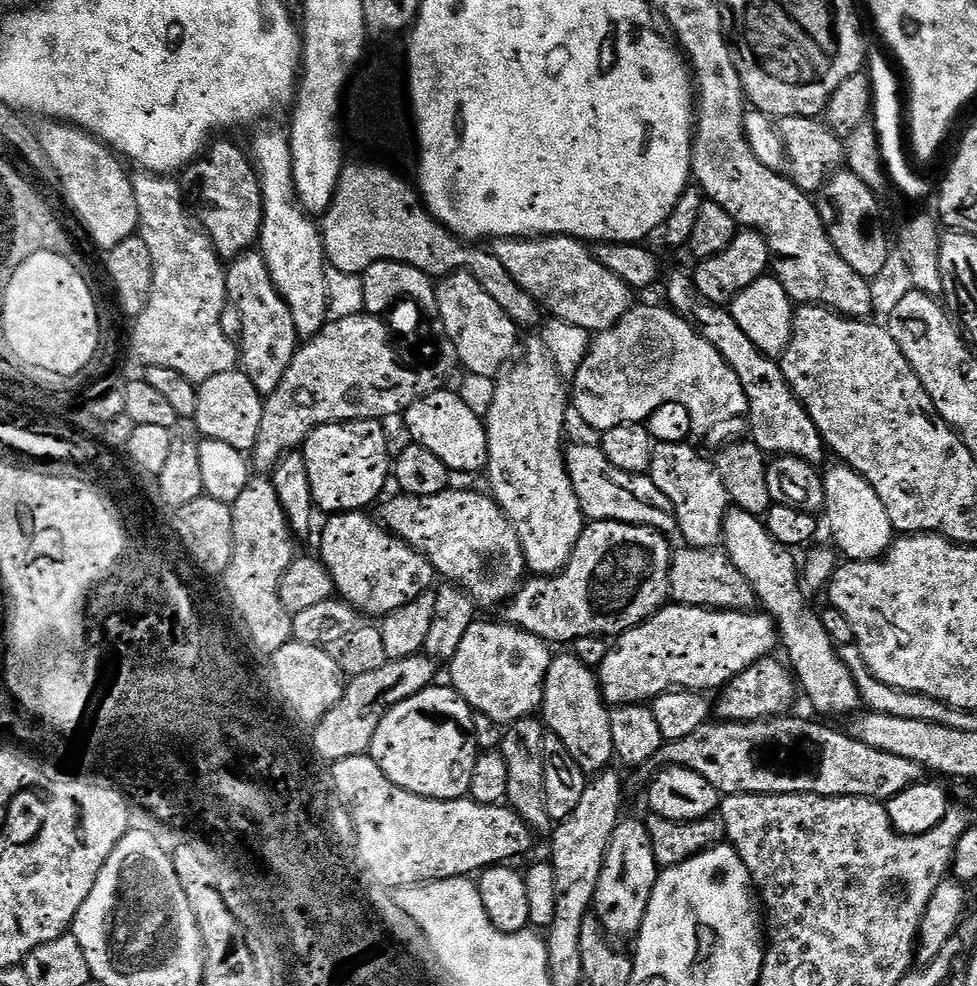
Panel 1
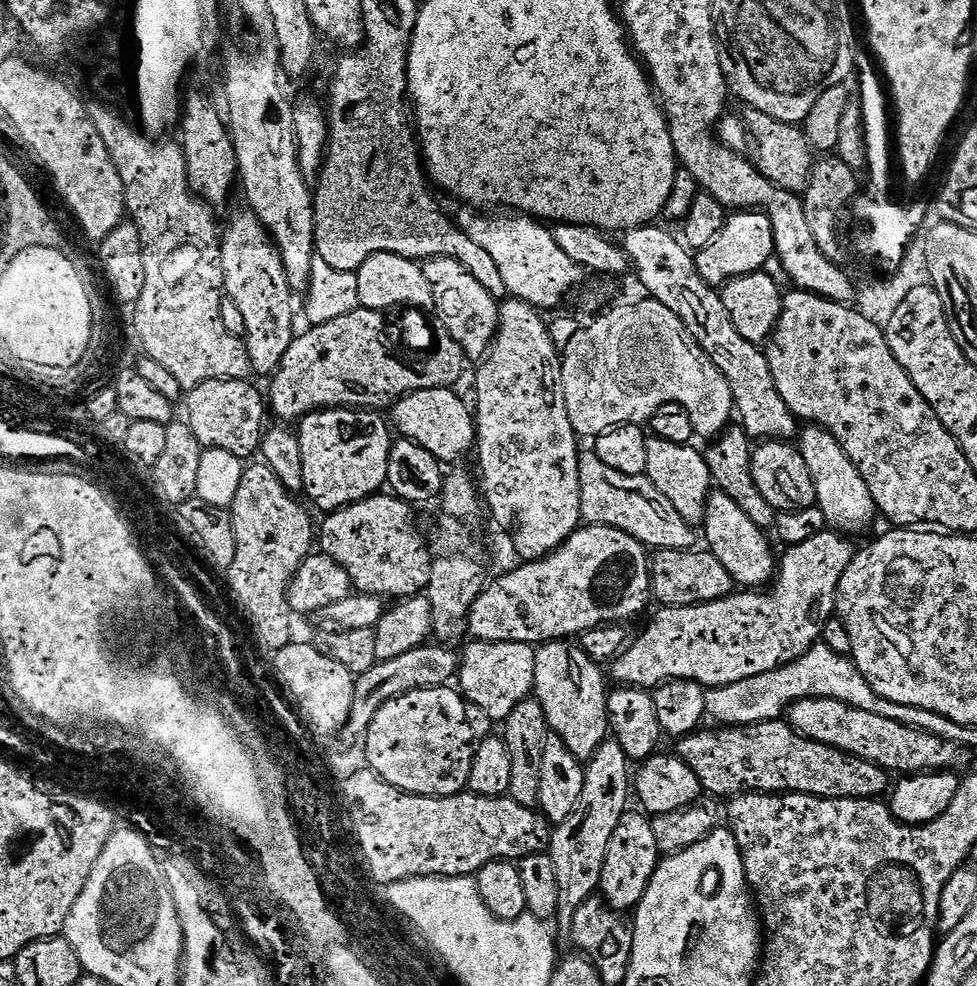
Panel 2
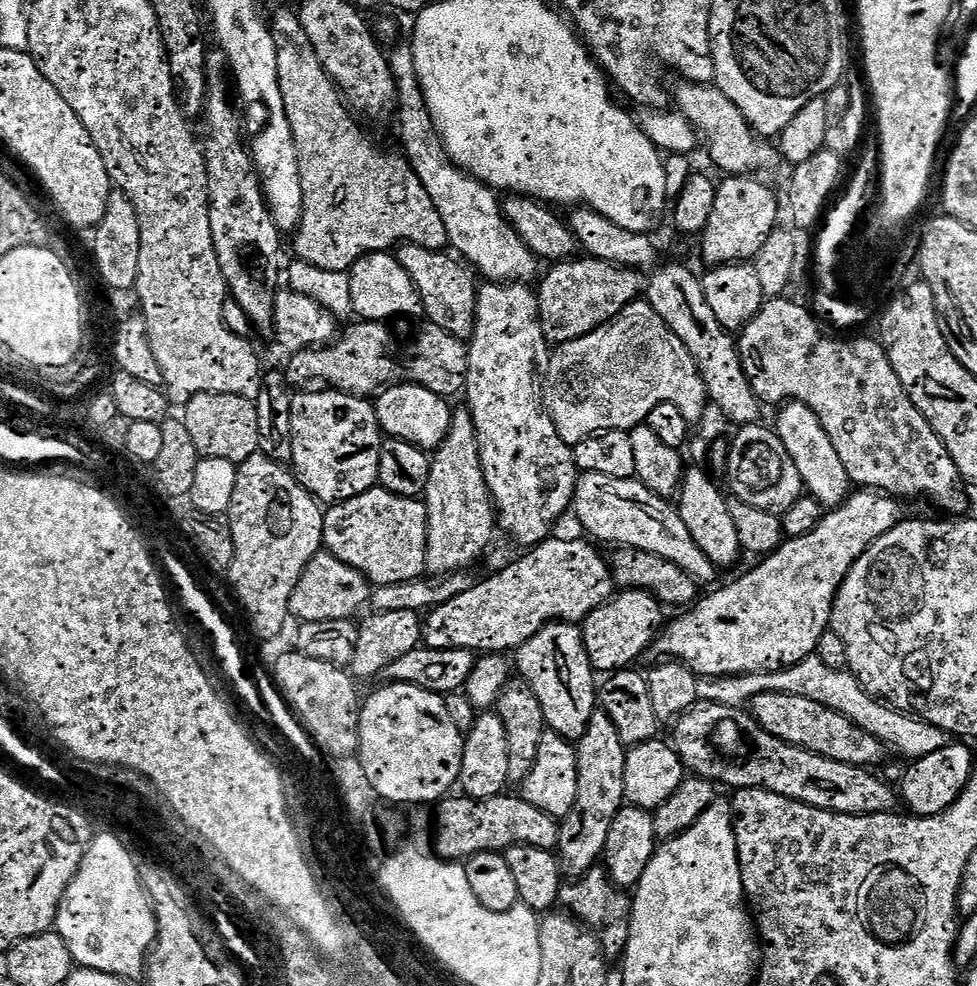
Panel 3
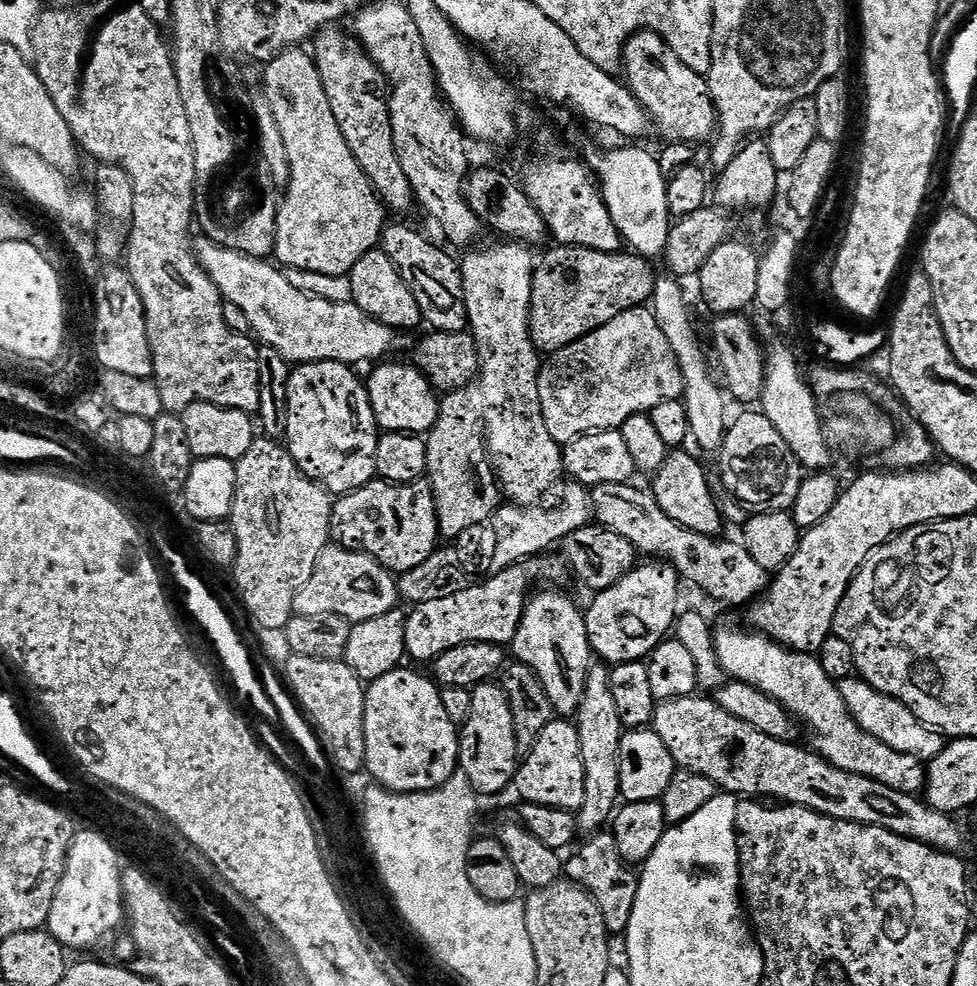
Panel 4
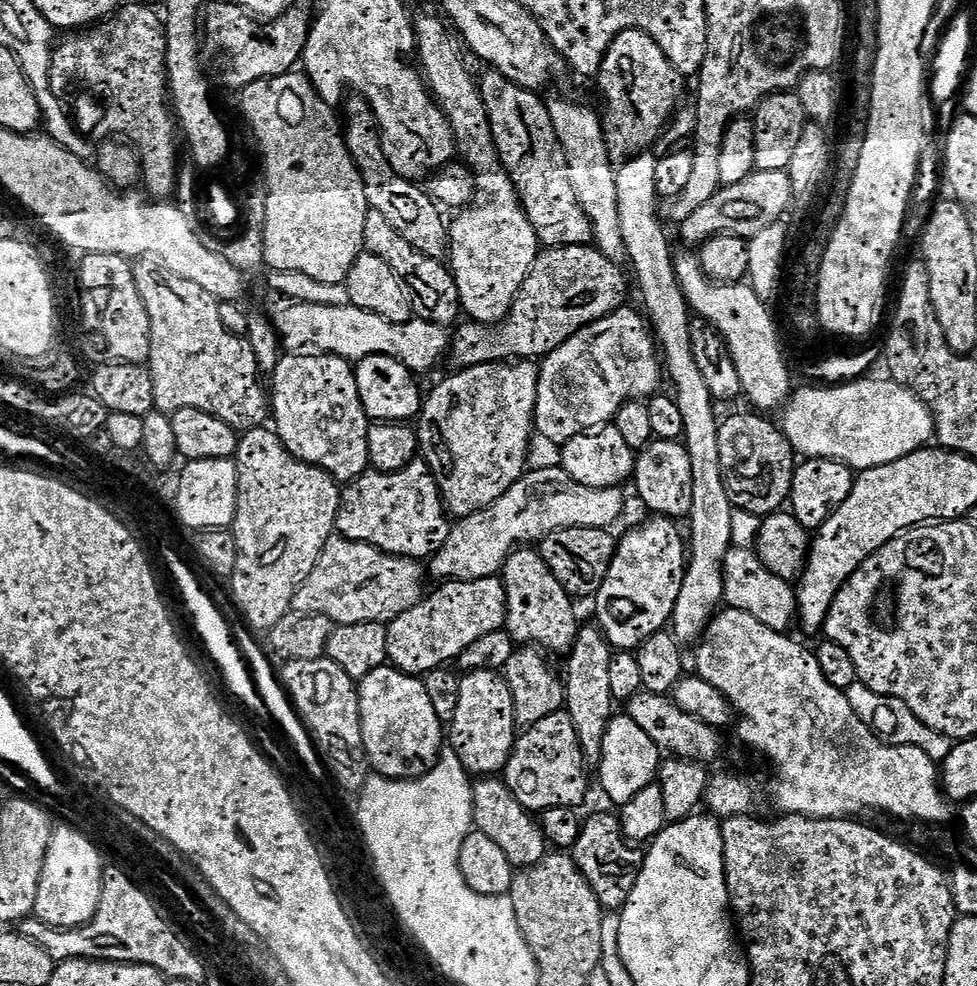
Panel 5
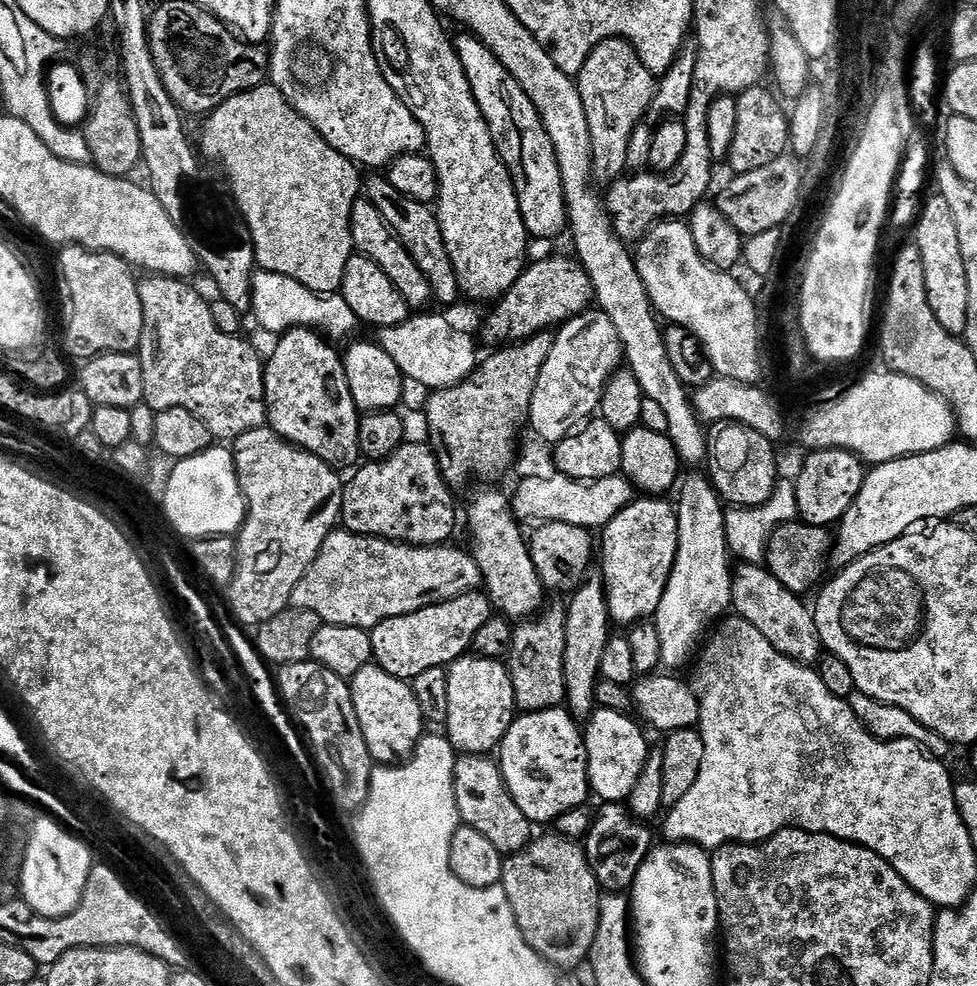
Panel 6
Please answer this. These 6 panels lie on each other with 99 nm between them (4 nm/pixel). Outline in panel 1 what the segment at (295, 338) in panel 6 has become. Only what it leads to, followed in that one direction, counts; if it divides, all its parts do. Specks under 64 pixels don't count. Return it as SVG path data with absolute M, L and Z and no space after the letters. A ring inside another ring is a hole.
M346 420L339 424L324 424L308 435L302 445L302 455L306 462L306 471L310 474L312 503L319 511L321 508L324 514L359 512L371 509L371 504L375 505L381 499L380 491L383 490L384 483L390 480L388 436L384 433L384 427L378 420Z

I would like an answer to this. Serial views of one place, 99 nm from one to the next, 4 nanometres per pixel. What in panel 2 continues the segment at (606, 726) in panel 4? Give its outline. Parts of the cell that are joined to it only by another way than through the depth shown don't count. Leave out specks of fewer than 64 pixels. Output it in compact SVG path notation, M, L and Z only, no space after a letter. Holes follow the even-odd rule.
M607 738L598 746L598 750L584 764L584 781L582 782L582 794L578 797L578 806L566 818L566 822L555 825L552 833L552 846L550 855L554 862L554 874L558 877L558 910L556 920L564 927L571 929L574 922L574 913L578 906L586 902L592 896L597 895L602 878L602 862L606 862L606 846L610 846L610 834L614 834L618 822L622 822L624 813L629 811L628 796L630 800L630 761L628 755L618 746L614 738Z

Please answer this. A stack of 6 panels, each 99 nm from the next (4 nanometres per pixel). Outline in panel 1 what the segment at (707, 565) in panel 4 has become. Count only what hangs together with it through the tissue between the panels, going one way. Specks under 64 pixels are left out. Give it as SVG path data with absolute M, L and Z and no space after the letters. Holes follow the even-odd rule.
M595 443L571 444L566 448L568 477L576 491L580 509L589 521L613 520L623 524L637 524L665 534L677 531L676 515L670 506L670 498L666 498L666 494L654 486L651 475L636 475L620 470L607 460L602 448Z

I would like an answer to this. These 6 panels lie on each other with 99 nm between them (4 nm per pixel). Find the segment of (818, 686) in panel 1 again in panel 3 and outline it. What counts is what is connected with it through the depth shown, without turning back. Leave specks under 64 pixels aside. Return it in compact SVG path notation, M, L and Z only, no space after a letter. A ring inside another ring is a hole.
M689 467L684 473L684 481L680 484L678 493L678 511L682 522L686 522L686 530L702 546L702 554L710 558L717 569L724 570L742 556L742 547L738 536L738 526L734 526L730 500L723 496L714 485L708 481L707 471L703 467Z

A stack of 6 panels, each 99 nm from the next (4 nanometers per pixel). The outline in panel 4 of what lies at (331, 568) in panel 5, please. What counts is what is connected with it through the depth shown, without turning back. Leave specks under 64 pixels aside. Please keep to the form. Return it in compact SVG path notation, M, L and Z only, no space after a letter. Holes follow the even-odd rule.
M329 546L322 550L322 554L318 554L310 582L298 590L294 598L294 613L298 616L338 614L338 618L361 624L370 618L378 618L378 614L393 611L397 604L397 577L393 573L364 552Z

